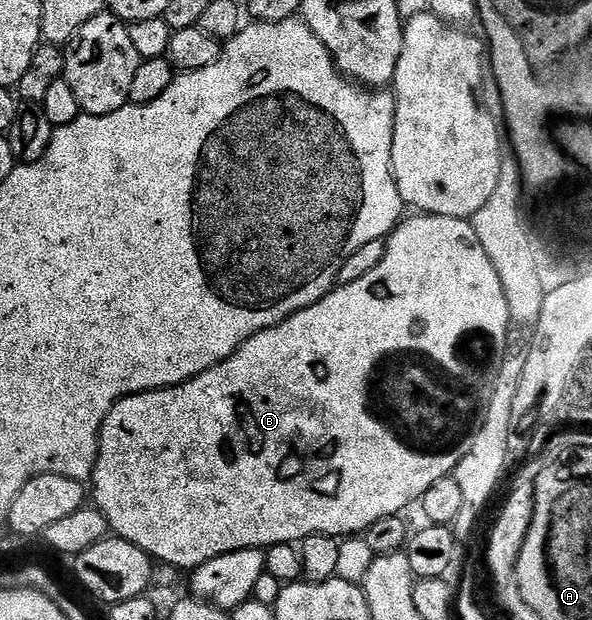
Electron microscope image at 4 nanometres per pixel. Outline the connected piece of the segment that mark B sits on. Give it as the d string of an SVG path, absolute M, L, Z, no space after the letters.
M426 213L412 217L416 218L405 217L400 225L388 235L382 260L373 270L366 272L366 276L362 276L353 282L337 285L329 290L323 298L319 298L317 302L310 304L304 310L298 311L297 314L291 314L286 320L279 322L277 326L271 326L269 330L258 332L253 338L246 340L246 344L238 347L225 362L219 362L214 368L194 376L188 382L183 382L177 386L168 386L165 390L148 390L145 394L131 394L128 398L123 398L118 404L114 404L114 408L110 408L110 412L100 429L100 447L96 453L96 463L92 469L90 479L90 498L91 501L92 498L96 501L93 502L95 509L102 512L102 516L108 522L109 531L115 537L125 538L130 544L142 548L142 552L146 552L149 558L157 563L165 562L168 566L177 566L180 570L191 572L197 566L206 564L206 560L214 560L218 556L238 552L239 550L259 550L277 546L278 544L298 544L306 536L314 536L315 534L325 534L337 540L347 539L349 536L363 535L365 530L370 529L374 524L378 524L378 520L403 515L405 513L403 510L411 502L412 505L419 503L421 496L426 492L426 488L430 488L430 484L449 477L444 470L444 462L448 462L454 468L466 456L468 446L464 444L461 446L448 446L445 450L440 446L420 446L420 437L423 434L444 434L447 430L460 430L463 426L473 425L472 427L475 427L483 419L486 413L486 392L491 391L492 384L496 380L496 366L494 363L503 355L505 348L508 346L508 336L513 320L510 316L510 308L506 304L506 292L502 292L502 280L498 280L498 272L494 272L494 264L490 264L490 256L486 256L486 252L480 246L480 241L474 232L471 221L467 218L451 218L450 216Z

